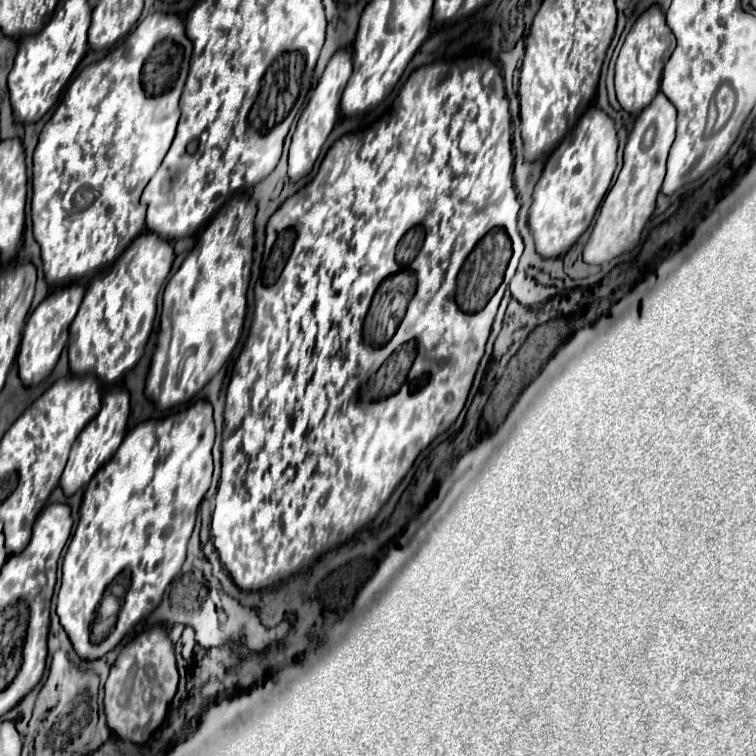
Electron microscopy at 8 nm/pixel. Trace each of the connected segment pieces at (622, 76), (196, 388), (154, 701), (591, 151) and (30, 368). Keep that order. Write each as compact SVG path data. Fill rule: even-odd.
M658 6L648 8L632 26L616 62L616 76L614 76L616 98L628 114L638 116L654 100L654 96L660 90L662 68L672 56L674 48L676 48L676 38L666 24L664 12Z
M252 198L228 200L218 210L218 214L208 222L194 250L186 256L180 270L168 280L164 288L160 332L158 332L150 372L146 378L146 396L150 402L157 402L160 410L169 409L196 395L220 372L220 368L230 358L234 346L240 340L240 332L246 318L246 292L250 284L250 268L252 268L252 252L254 252L254 214L256 214L256 204ZM179 378L187 378L187 388Z
M156 626L144 634L140 634L136 640L126 644L122 652L118 654L118 660L114 662L110 676L106 680L106 694L104 694L104 712L108 728L114 730L114 734L120 740L128 740L134 744L144 744L150 734L164 722L168 704L172 702L178 688L178 670L176 670L176 658L174 658L174 646L166 634L164 628ZM136 666L132 694L128 700L128 706L118 704L118 696L122 694L126 680L130 678L130 670Z
M592 106L576 124L576 128L560 142L546 160L542 178L538 180L532 206L528 212L528 228L542 258L558 258L566 254L590 226L602 198L606 196L616 170L616 128L600 108Z
M72 284L60 292L46 296L40 302L40 306L30 314L26 328L24 328L20 352L18 352L18 372L20 372L20 380L26 388L34 388L34 386L42 384L54 370L54 366L68 342L68 330L82 304L82 298L84 298L84 286Z

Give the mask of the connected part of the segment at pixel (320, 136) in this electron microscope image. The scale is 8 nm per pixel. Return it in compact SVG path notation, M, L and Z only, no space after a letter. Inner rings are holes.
M338 50L332 60L328 62L316 90L310 96L308 106L304 108L298 124L296 124L296 132L292 136L292 146L290 146L290 156L288 156L288 176L292 182L298 182L300 178L308 176L314 168L314 162L320 156L320 150L328 138L328 134L332 132L332 128L338 122L338 110L340 110L340 98L344 92L344 86L348 82L352 74L352 52L350 50Z

